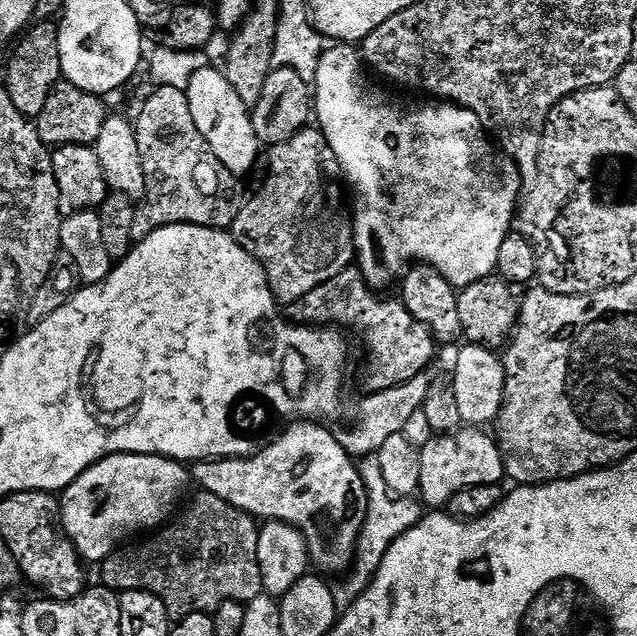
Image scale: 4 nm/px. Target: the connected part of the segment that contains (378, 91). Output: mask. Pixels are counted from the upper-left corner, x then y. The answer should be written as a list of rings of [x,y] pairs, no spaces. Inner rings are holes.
[[[347,43],[329,45],[324,48],[321,55],[315,82],[315,119],[318,119],[316,122],[319,124],[319,130],[327,137],[348,186],[350,188],[353,186],[357,190],[357,216],[355,214],[352,216],[351,226],[355,263],[362,277],[368,281],[370,287],[385,289],[381,287],[389,287],[392,283],[394,286],[408,268],[419,263],[428,263],[429,266],[439,269],[439,273],[443,273],[443,277],[447,277],[447,281],[458,289],[492,276],[497,270],[499,248],[514,230],[513,214],[517,211],[517,198],[521,195],[522,168],[516,159],[495,146],[494,140],[482,127],[481,118],[475,112],[469,111],[466,107],[459,107],[456,103],[444,101],[429,101],[426,107],[404,107],[401,103],[393,103],[392,97],[383,88],[376,87],[365,76],[366,67],[367,64],[356,46]]]

